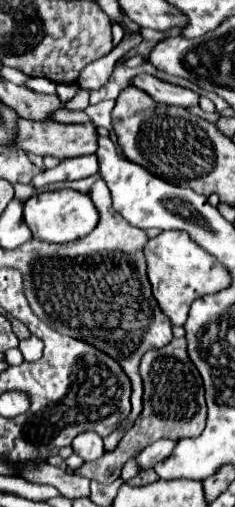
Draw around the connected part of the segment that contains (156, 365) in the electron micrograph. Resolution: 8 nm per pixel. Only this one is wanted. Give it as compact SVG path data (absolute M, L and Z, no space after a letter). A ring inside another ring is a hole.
M174 339L170 341L168 345L160 347L160 349L152 349L148 351L144 357L142 357L142 363L140 363L140 377L142 377L142 383L144 383L144 409L140 413L140 417L136 419L136 423L132 425L132 429L122 437L122 441L118 443L118 447L110 453L104 453L100 459L96 461L90 461L90 463L84 463L82 467L76 469L74 473L80 475L80 477L88 477L88 479L96 479L100 483L112 483L120 477L120 469L122 465L130 459L130 457L136 457L144 447L152 445L154 441L158 441L160 437L166 437L166 439L184 439L184 437L198 437L202 431L204 431L204 421L206 421L206 403L204 403L204 387L202 387L202 379L200 379L200 373L196 371L194 363L190 361L188 353L186 353L186 339Z

